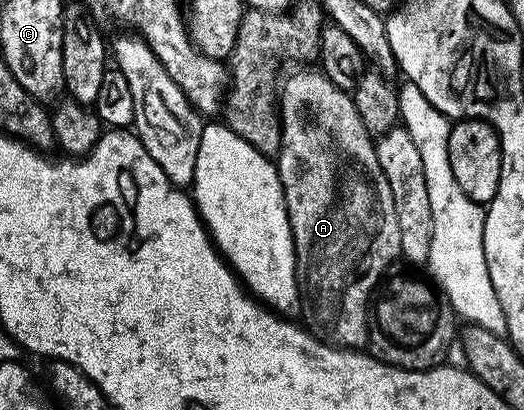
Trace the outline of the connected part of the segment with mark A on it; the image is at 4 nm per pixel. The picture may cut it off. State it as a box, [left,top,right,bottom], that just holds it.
[275,70,400,349]

